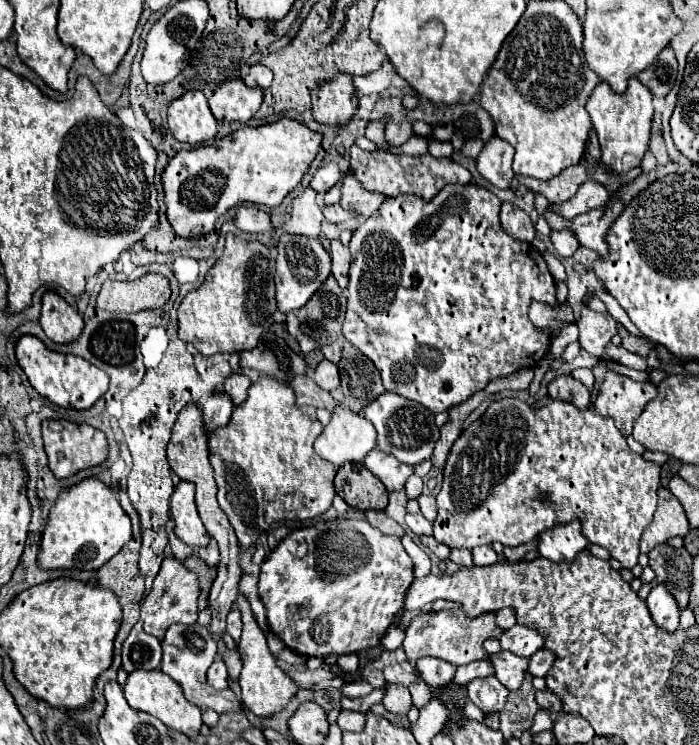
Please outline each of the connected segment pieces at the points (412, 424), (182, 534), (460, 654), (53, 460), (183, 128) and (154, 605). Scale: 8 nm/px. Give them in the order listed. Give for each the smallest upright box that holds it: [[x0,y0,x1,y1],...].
[[365,392,439,466],[169,482,209,548],[403,610,503,666],[43,420,109,478],[167,90,217,146],[141,558,199,640]]

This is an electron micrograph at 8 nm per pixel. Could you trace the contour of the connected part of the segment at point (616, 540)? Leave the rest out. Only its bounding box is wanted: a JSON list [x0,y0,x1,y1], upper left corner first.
[433,398,661,568]

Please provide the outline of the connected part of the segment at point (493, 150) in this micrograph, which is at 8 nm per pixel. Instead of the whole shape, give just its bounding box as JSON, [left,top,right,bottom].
[477,136,513,190]

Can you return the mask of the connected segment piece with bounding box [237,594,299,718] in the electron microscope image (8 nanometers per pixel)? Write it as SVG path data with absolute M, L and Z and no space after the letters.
M239 594L237 598L237 608L243 616L243 636L239 642L239 652L241 652L241 660L243 660L243 670L239 676L239 684L241 684L241 702L247 710L251 710L255 716L261 718L271 718L275 714L279 714L289 700L297 694L299 686L277 666L275 658L271 656L269 648L267 648L267 640L265 634L261 632L261 628L255 622L255 616L249 608L249 602L243 594Z

